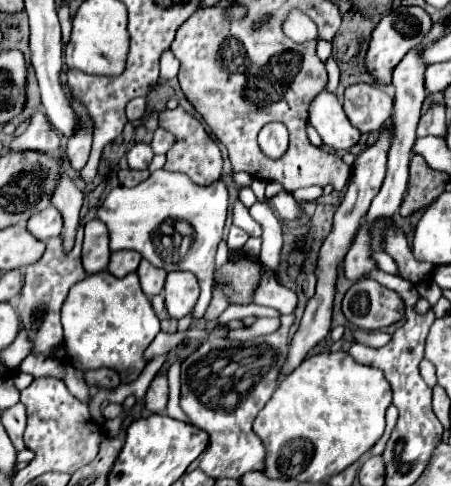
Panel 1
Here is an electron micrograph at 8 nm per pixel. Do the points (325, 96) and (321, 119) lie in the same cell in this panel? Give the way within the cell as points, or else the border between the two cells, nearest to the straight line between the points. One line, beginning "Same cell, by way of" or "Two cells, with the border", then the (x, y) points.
Same cell, by way of (322, 108)

